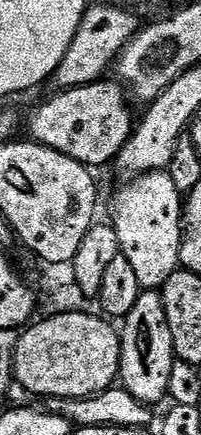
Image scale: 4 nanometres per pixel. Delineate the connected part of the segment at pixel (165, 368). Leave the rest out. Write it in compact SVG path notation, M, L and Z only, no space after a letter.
M143 291L136 307L121 322L122 354L120 355L120 385L140 403L151 407L168 397L168 379L176 360L172 331L168 331L168 315L164 315L161 292Z

